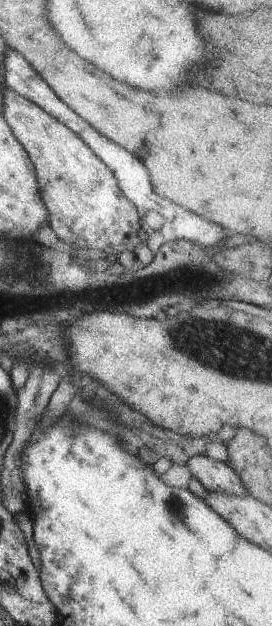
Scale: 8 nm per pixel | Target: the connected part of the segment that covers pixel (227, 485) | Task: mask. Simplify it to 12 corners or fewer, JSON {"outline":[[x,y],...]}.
{"outline":[[207,455],[186,466],[208,491],[250,495],[236,472]]}

